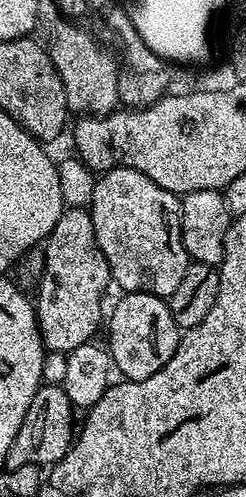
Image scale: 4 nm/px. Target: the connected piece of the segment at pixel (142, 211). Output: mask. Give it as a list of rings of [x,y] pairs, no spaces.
[[[115,168],[109,173],[97,176],[90,212],[96,242],[102,255],[106,255],[112,281],[120,284],[124,293],[149,293],[165,299],[172,297],[178,283],[182,283],[182,275],[186,275],[190,264],[180,234],[180,197],[158,187],[154,179],[146,179],[142,171]]]

